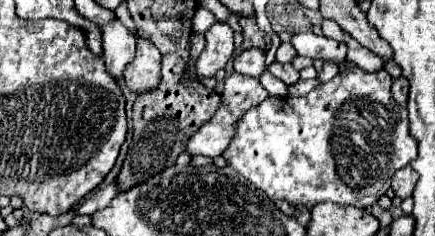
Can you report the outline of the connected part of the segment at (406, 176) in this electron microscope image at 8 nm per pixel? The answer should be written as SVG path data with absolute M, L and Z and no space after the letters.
M404 166L402 170L398 170L394 176L392 176L392 190L398 198L408 198L412 196L412 190L414 190L414 184L418 180L418 174L412 170L412 166Z

